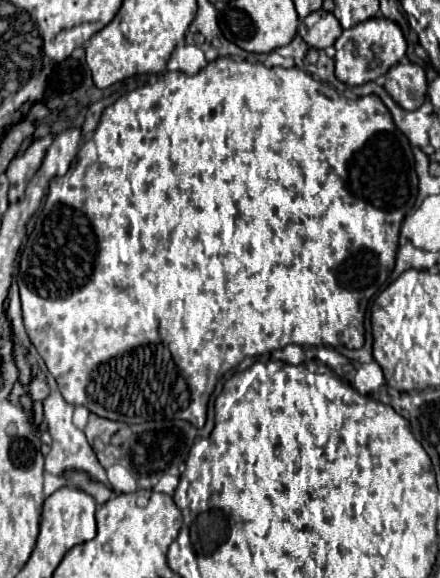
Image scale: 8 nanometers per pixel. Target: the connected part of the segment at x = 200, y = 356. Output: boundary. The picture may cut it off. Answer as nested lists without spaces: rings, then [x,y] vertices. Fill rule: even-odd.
[[[231,57],[211,61],[197,75],[169,71],[157,83],[139,87],[107,107],[93,137],[81,145],[75,167],[51,181],[45,205],[37,213],[33,231],[37,243],[33,237],[27,241],[17,277],[27,335],[45,359],[67,403],[83,405],[91,413],[113,421],[145,423],[169,417],[189,421],[201,429],[215,383],[245,357],[283,349],[289,343],[315,347],[345,345],[349,349],[363,347],[363,307],[375,293],[383,291],[395,267],[401,219],[413,209],[417,185],[411,145],[377,95],[345,99],[333,87],[313,79],[303,69],[267,69],[263,63],[233,61]],[[259,177],[271,187],[271,227],[259,227]],[[75,241],[79,245],[77,253],[69,251],[69,245]]]

